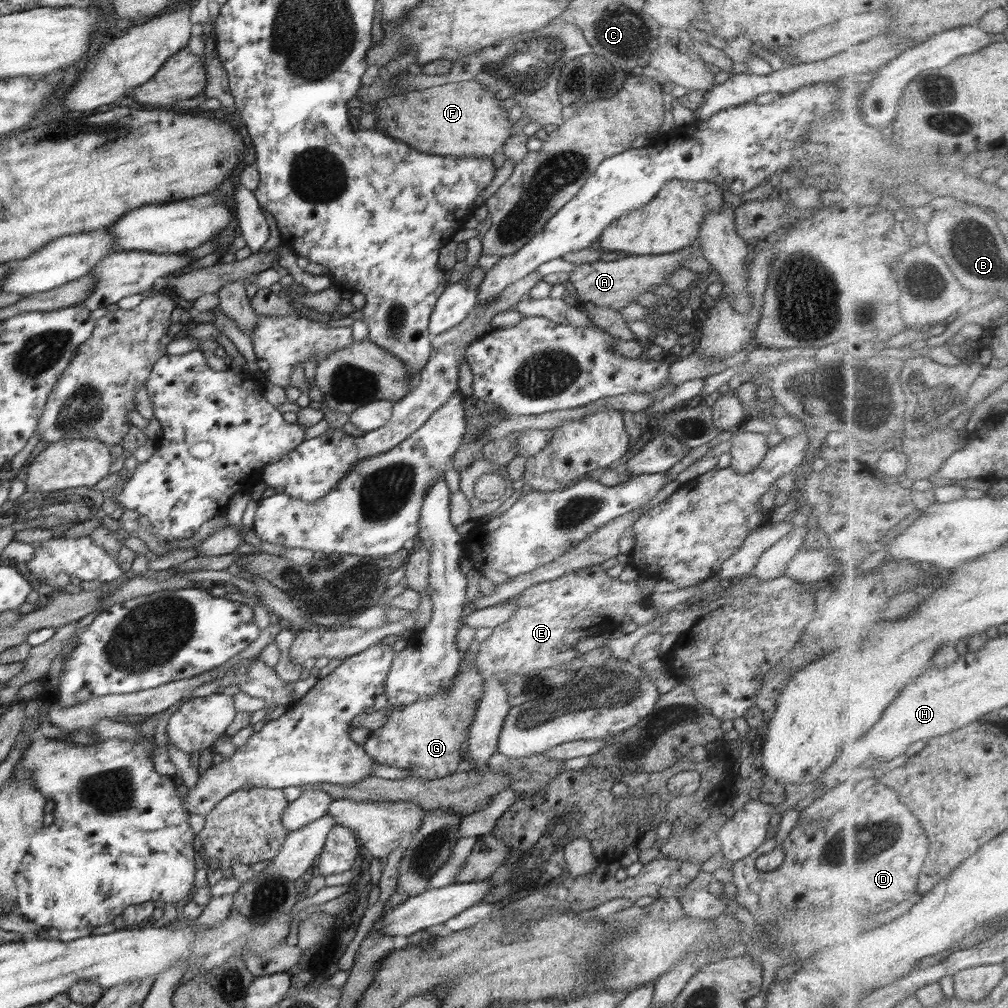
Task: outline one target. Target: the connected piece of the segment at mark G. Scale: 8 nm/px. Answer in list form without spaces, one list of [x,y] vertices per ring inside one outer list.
[[[461,663],[461,669],[454,677],[454,683],[438,693],[430,700],[418,701],[412,704],[394,706],[386,724],[376,731],[371,731],[370,736],[363,744],[364,750],[380,764],[409,770],[412,776],[425,779],[438,779],[454,774],[458,771],[459,764],[464,756],[465,743],[469,735],[469,726],[473,719],[478,700],[482,700],[484,679],[476,666]]]

